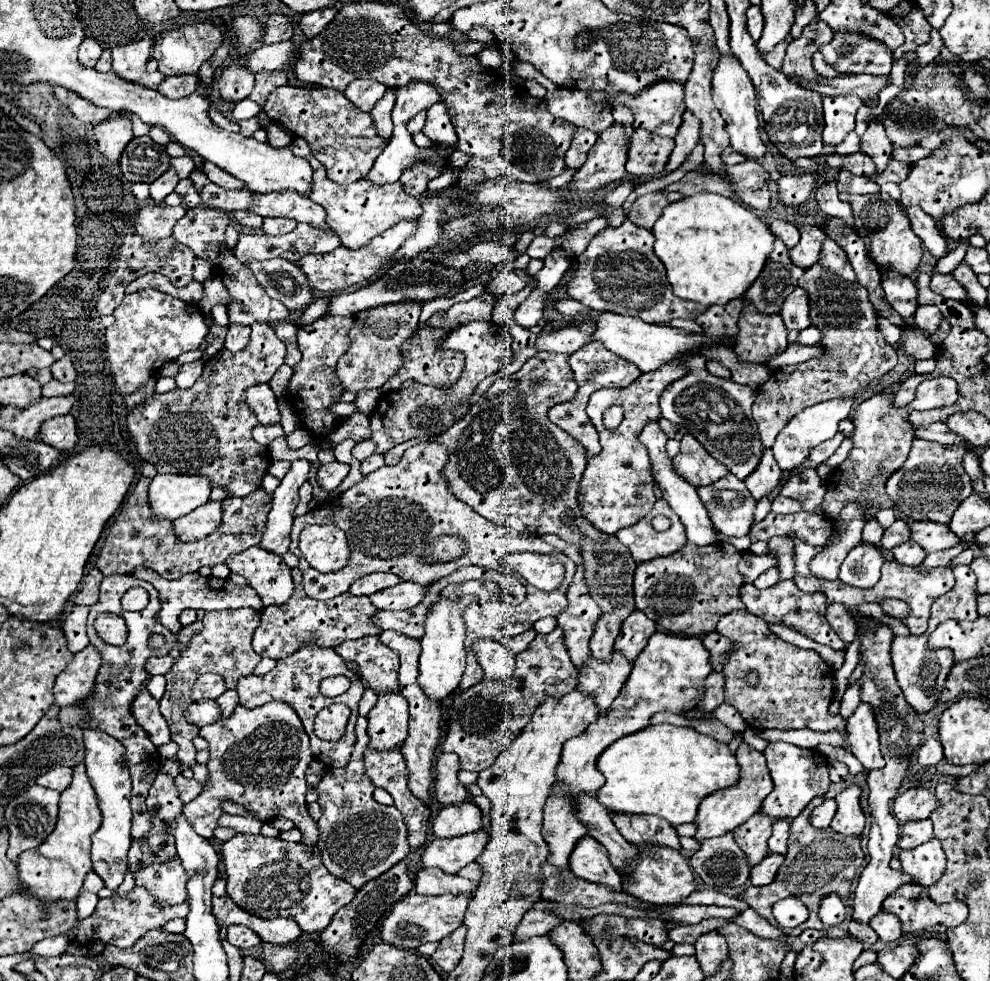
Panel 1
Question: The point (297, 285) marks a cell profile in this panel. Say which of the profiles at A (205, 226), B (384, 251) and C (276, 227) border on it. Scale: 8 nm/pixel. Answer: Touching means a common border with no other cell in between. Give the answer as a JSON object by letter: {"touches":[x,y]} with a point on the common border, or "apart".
{"A":{"touches":[265,289]},"B":{"touches":[307,278]},"C":"apart"}

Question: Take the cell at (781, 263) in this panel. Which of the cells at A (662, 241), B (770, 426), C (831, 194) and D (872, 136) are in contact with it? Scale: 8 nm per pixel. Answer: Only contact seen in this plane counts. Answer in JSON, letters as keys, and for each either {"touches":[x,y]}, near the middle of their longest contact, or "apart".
{"A":{"touches":[762,268]},"B":{"touches":[801,277]},"C":"apart","D":"apart"}

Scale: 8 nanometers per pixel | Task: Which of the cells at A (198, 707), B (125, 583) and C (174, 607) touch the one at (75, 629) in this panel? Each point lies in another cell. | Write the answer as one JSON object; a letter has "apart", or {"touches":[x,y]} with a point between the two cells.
{"A":"apart","B":{"touches":[86,625]},"C":"apart"}

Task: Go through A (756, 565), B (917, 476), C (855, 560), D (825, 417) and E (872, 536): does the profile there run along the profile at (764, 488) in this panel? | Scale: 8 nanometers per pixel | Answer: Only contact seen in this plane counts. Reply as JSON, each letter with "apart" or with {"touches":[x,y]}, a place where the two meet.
{"A":"apart","B":"apart","C":"apart","D":{"touches":[775,459]},"E":"apart"}

